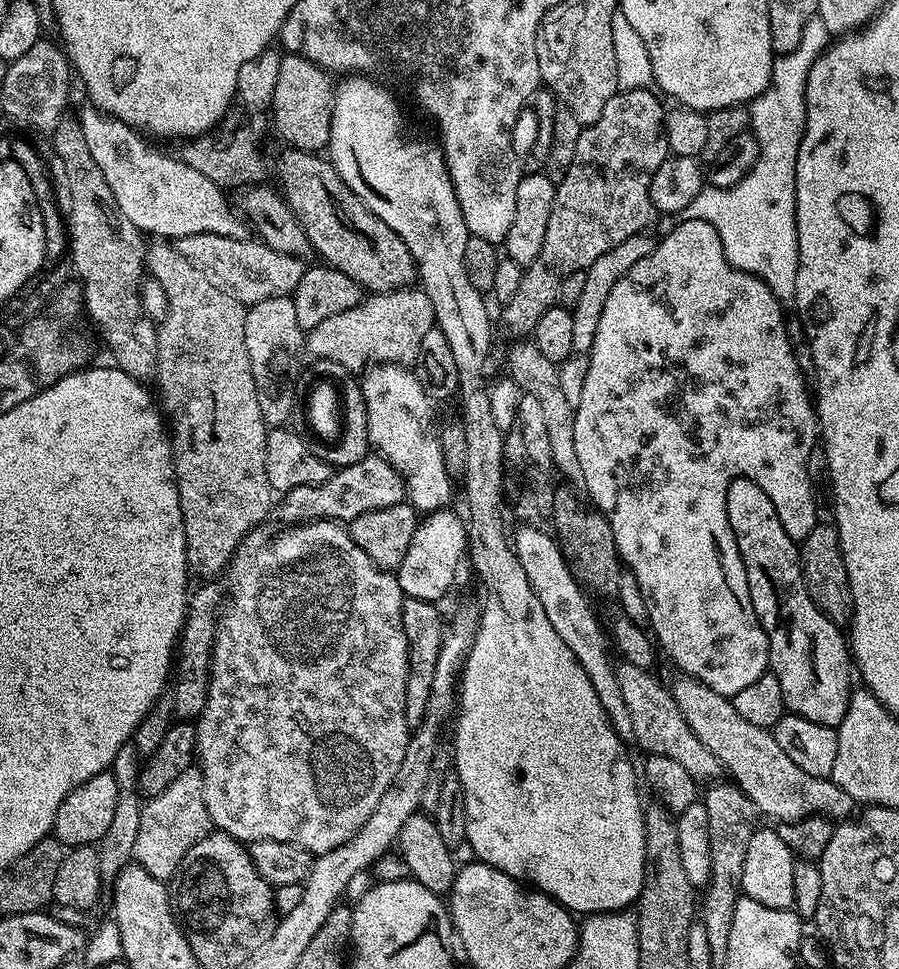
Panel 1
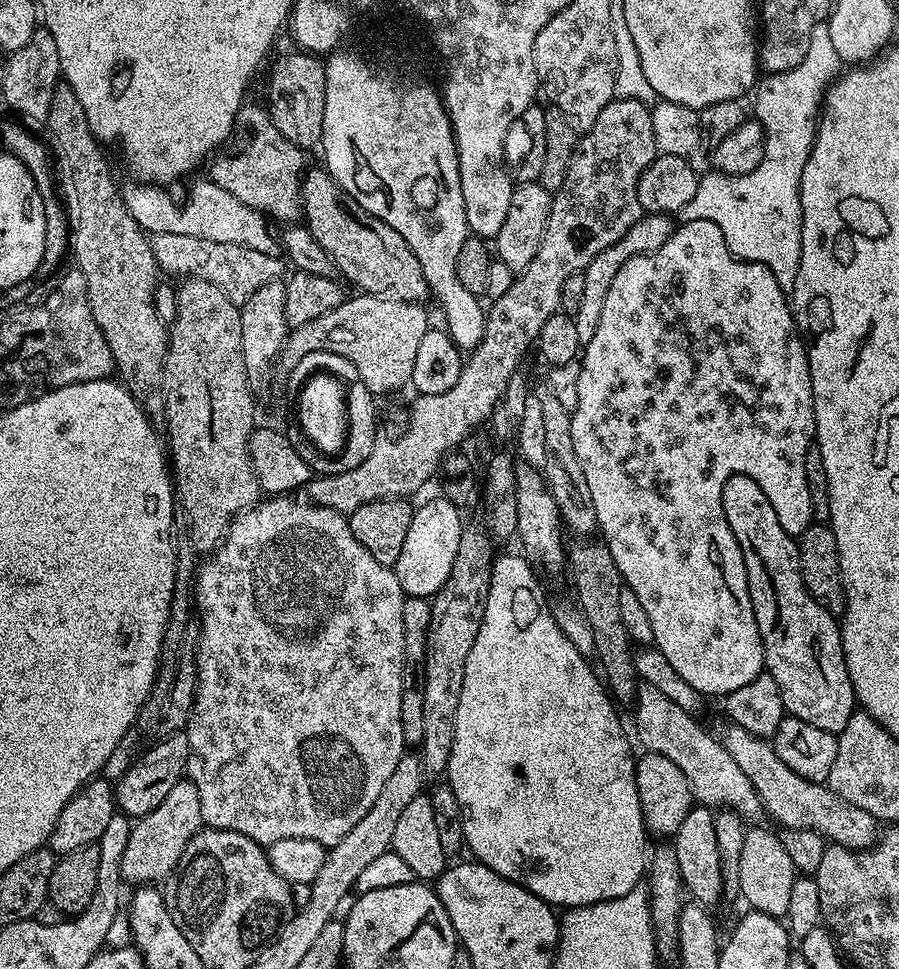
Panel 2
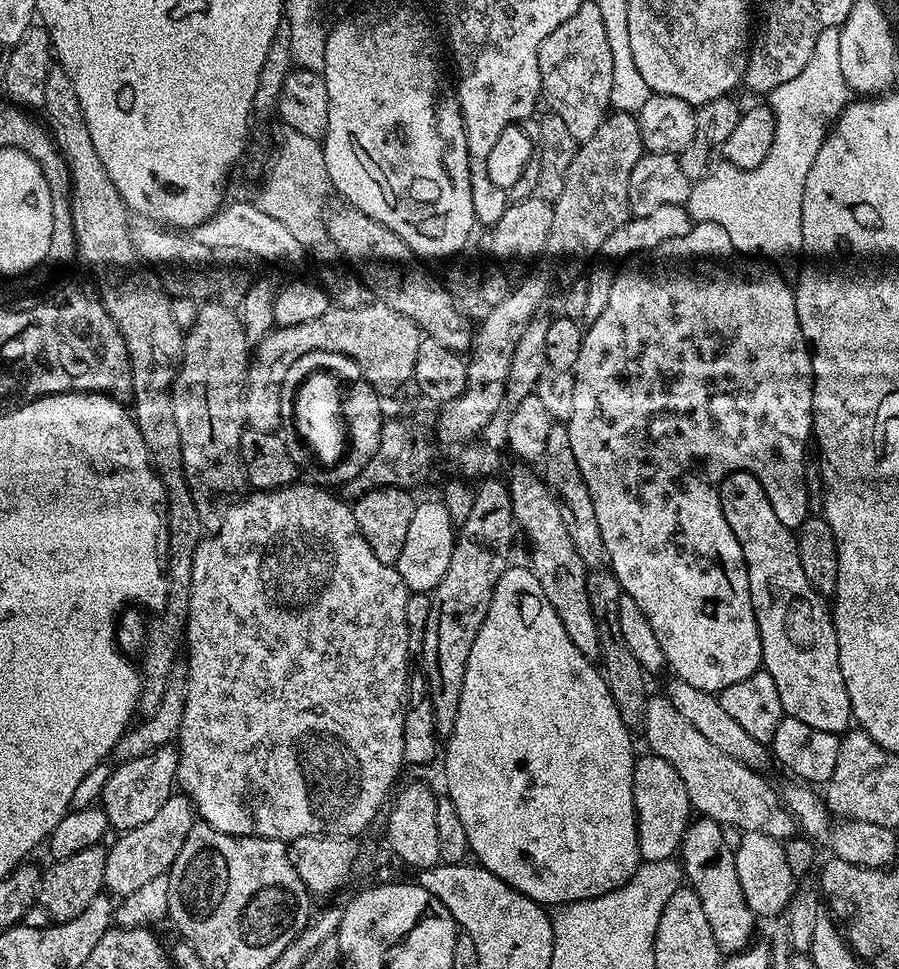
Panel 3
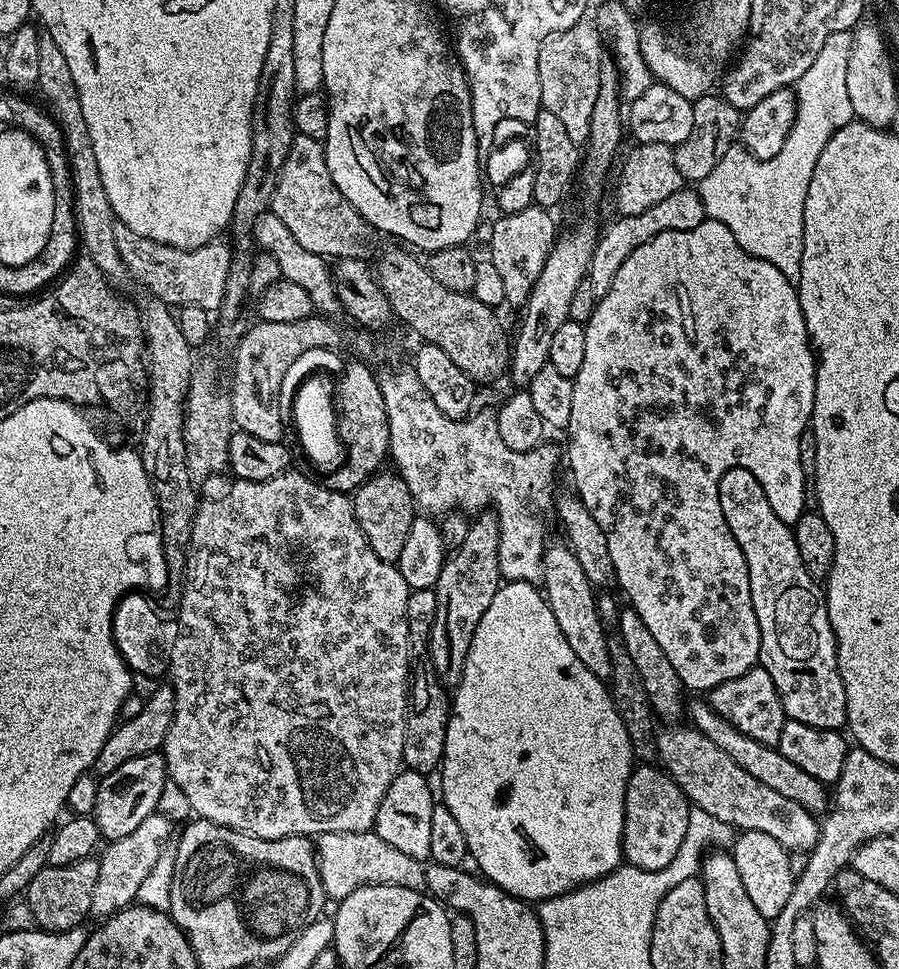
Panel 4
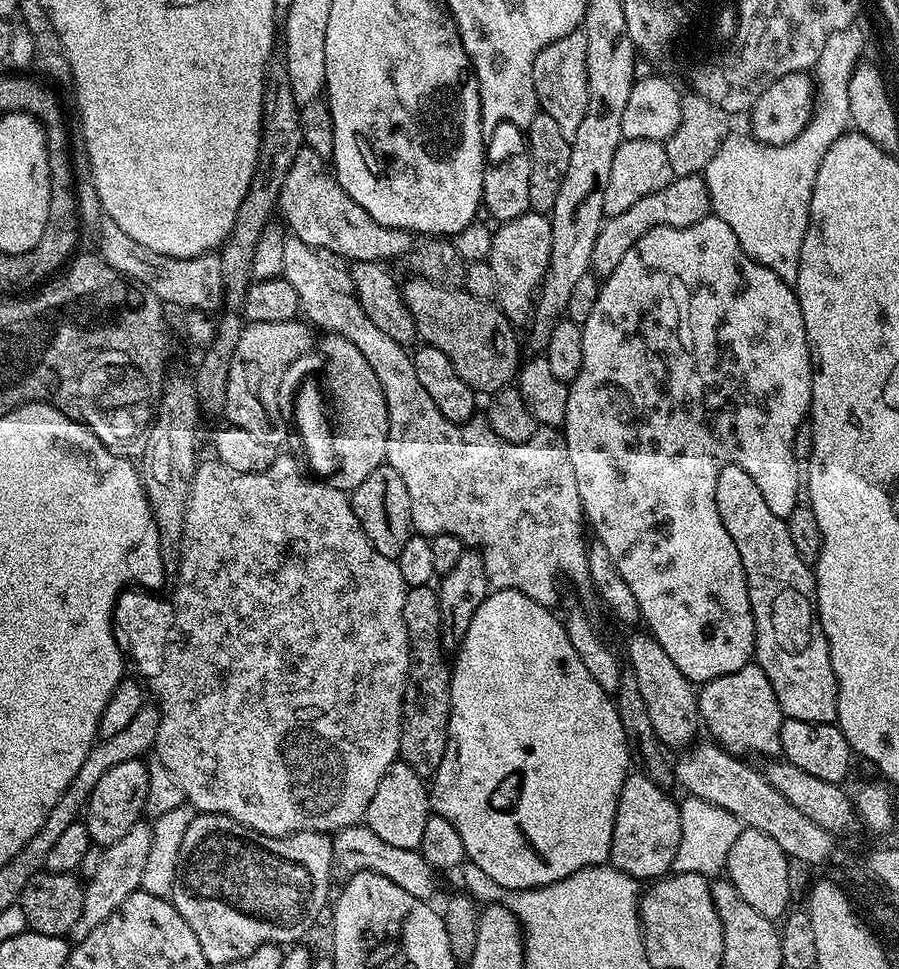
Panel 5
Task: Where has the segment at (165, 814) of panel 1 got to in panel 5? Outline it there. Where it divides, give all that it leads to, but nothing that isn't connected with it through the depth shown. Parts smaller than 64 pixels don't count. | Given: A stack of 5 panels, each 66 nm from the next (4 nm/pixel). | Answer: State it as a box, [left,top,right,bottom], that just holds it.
[70,822,152,942]

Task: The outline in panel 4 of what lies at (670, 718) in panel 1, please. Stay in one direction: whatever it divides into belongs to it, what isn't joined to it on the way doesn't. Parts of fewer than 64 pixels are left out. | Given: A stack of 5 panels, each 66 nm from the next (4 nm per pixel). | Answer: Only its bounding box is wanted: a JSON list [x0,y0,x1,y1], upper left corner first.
[656,726,822,853]

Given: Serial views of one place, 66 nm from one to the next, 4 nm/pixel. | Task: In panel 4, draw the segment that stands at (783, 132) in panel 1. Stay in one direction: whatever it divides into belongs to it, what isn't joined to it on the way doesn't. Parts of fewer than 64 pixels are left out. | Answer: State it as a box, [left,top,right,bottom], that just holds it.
[698,32,853,285]

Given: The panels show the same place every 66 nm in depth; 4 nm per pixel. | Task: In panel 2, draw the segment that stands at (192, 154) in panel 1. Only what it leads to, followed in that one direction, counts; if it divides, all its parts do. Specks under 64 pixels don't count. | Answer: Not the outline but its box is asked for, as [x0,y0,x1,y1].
[207,102,306,222]

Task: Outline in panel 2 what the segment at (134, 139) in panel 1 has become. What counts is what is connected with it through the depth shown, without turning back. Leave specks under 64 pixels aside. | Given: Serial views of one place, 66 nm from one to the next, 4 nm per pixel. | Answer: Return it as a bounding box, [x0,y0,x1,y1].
[123,178,278,255]

